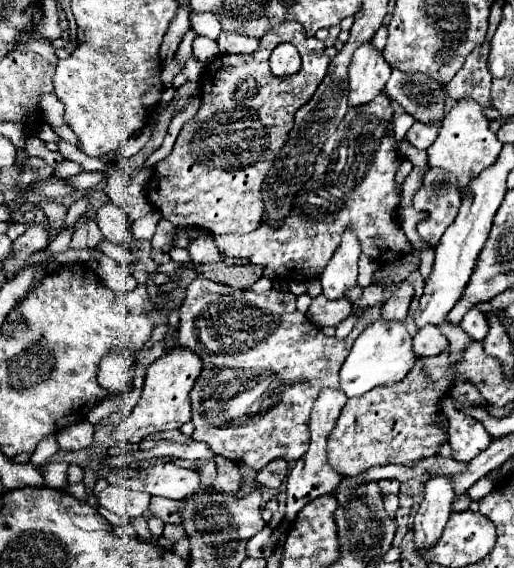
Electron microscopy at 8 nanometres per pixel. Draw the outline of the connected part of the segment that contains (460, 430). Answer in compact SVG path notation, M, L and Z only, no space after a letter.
M450 393L444 395L444 401L440 403L440 411L448 417L450 429L448 429L448 443L452 447L452 459L468 463L476 455L480 455L484 449L488 449L490 435L482 427L480 421L456 411L452 407Z

